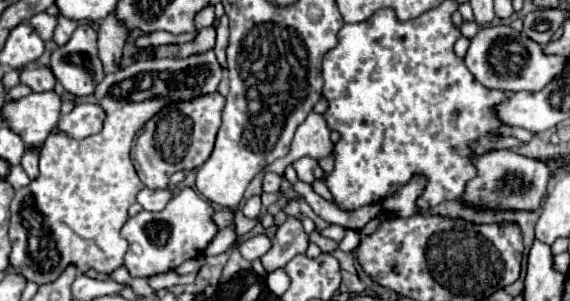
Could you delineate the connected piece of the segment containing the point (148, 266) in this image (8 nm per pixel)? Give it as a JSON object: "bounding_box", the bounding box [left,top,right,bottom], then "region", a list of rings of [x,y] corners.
{"bounding_box":[121,188,217,278],"region":[[[191,188],[181,190],[177,196],[161,212],[141,210],[137,216],[131,216],[123,226],[121,234],[129,242],[129,250],[125,254],[125,268],[133,278],[149,278],[161,272],[175,270],[185,260],[191,260],[207,248],[207,244],[217,234],[215,224],[211,222],[213,206],[193,192]]]}

